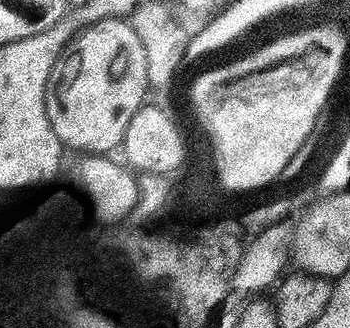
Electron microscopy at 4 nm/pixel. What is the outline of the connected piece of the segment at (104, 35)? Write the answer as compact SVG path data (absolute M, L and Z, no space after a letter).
M106 18L70 39L47 81L46 109L61 146L81 154L111 154L121 146L130 119L147 100L144 48L129 20Z

